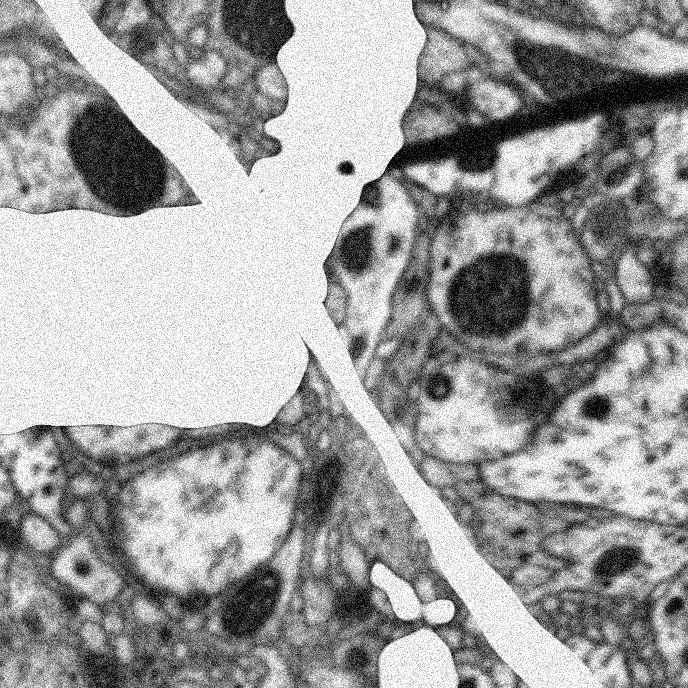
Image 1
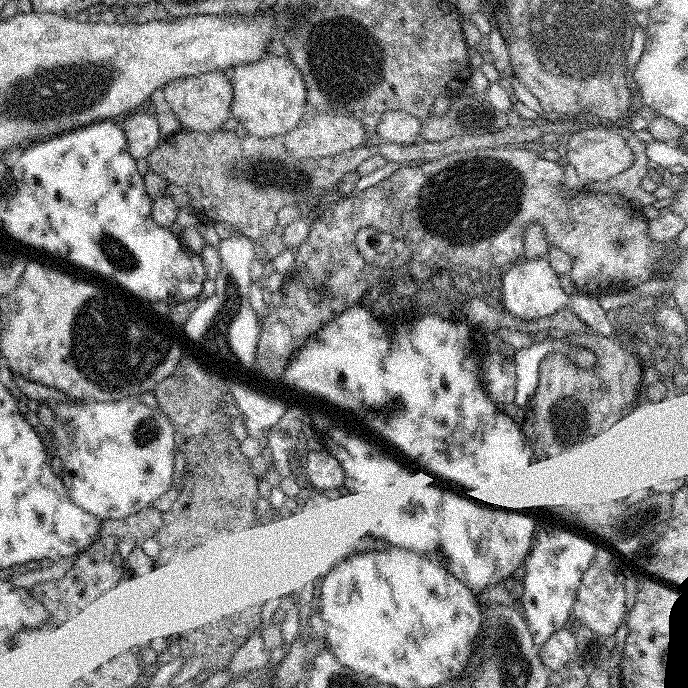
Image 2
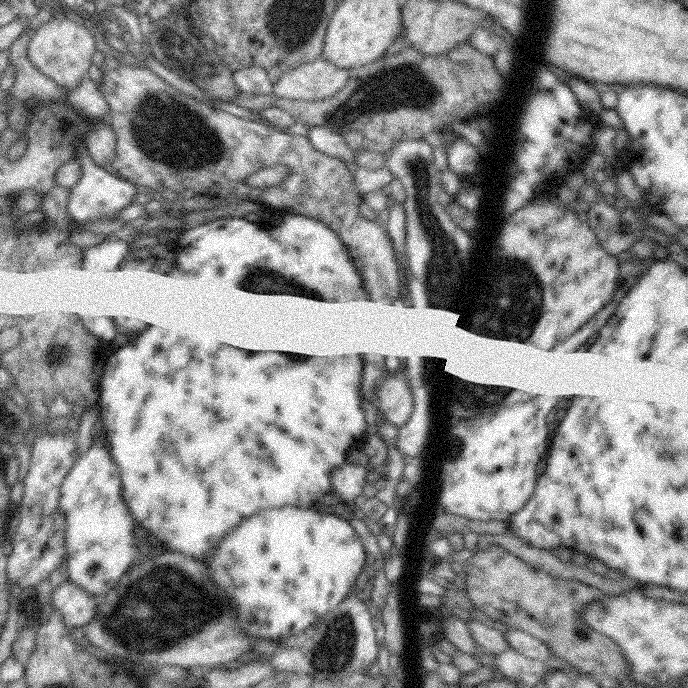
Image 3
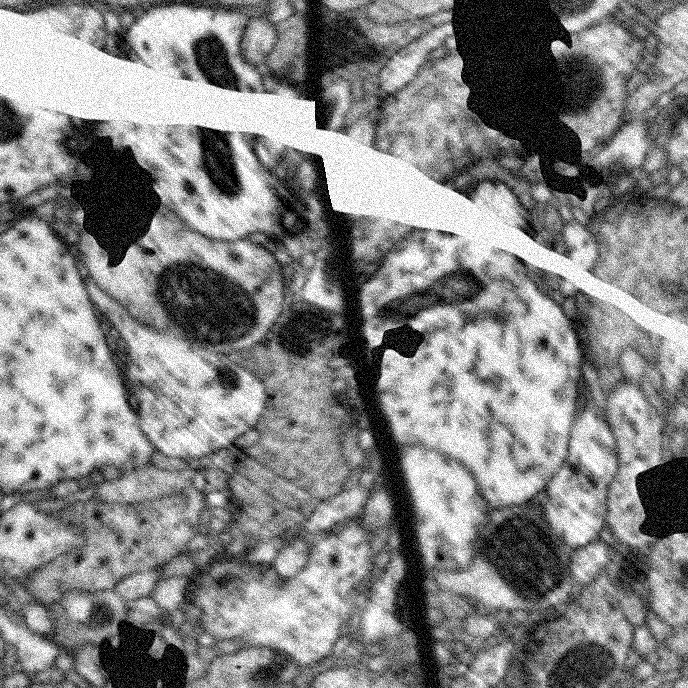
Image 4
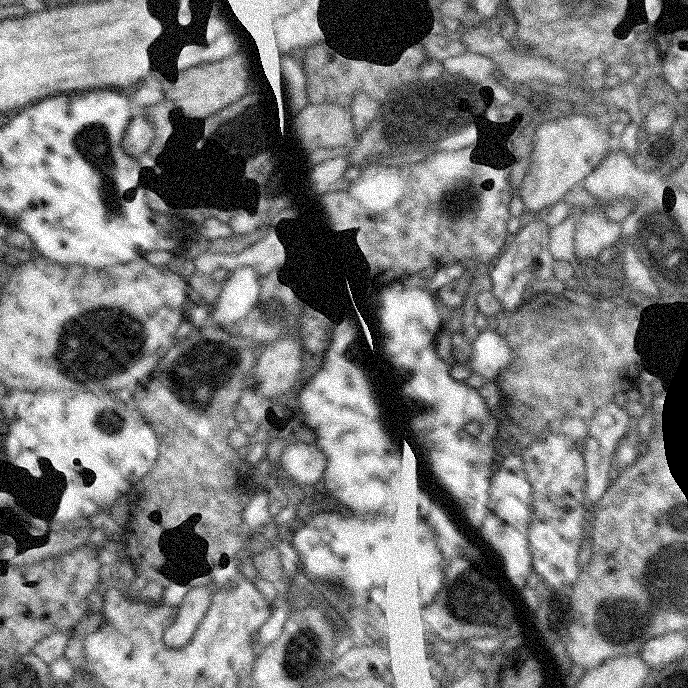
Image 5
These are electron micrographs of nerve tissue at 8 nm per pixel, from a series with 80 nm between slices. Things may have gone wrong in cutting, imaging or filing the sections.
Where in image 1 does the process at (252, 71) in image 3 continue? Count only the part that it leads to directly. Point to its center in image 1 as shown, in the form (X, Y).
(208, 74)

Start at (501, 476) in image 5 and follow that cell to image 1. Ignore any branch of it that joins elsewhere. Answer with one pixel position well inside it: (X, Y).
(27, 450)

